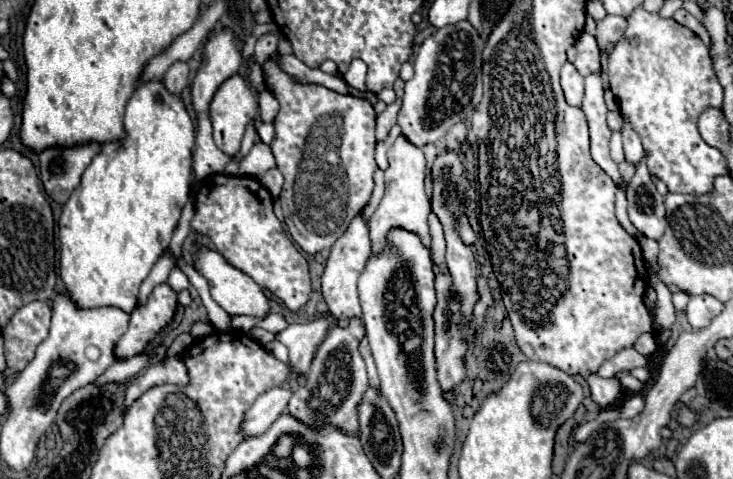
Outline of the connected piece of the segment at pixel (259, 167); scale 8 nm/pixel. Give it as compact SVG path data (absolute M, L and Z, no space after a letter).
M260 141L254 143L252 157L248 157L248 159L246 161L240 161L240 175L262 179L268 169L276 167L276 161L274 161L274 155L272 155L270 147L264 145L264 143L260 143Z

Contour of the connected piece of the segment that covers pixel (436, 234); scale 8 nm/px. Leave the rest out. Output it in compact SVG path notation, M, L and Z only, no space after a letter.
M430 215L430 235L432 235L432 259L446 271L444 265L444 233L440 221L436 221L436 215Z

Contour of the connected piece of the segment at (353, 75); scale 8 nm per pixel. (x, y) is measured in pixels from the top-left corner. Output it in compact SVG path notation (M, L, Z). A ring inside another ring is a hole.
M354 59L352 65L348 67L348 73L344 75L344 81L346 81L348 85L352 85L354 89L366 93L366 91L368 91L368 87L366 87L367 70L368 67L362 59Z

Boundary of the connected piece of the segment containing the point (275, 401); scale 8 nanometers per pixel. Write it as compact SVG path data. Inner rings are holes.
M274 387L262 393L244 417L244 425L242 425L244 435L254 437L264 433L286 411L290 397L292 397L292 389L284 389L284 387Z

